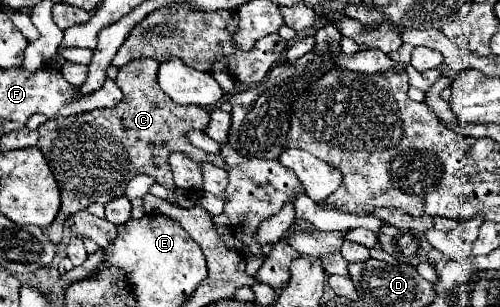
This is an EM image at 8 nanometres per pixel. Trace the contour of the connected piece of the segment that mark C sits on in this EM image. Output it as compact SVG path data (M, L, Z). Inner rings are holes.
M141 57L123 65L115 83L125 93L125 99L111 109L93 109L81 115L49 119L39 125L37 147L45 155L57 183L61 189L63 203L85 209L89 203L109 203L121 197L125 185L137 173L147 173L165 189L175 189L173 175L167 157L173 151L183 151L193 161L213 161L225 167L221 155L207 155L205 151L193 147L187 139L189 129L205 129L209 125L209 113L197 105L177 105L173 103L157 85L159 61Z

